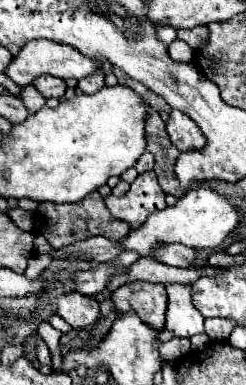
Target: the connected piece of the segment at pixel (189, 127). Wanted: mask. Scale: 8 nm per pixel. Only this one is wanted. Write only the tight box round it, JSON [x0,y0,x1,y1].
[166,110,206,152]

